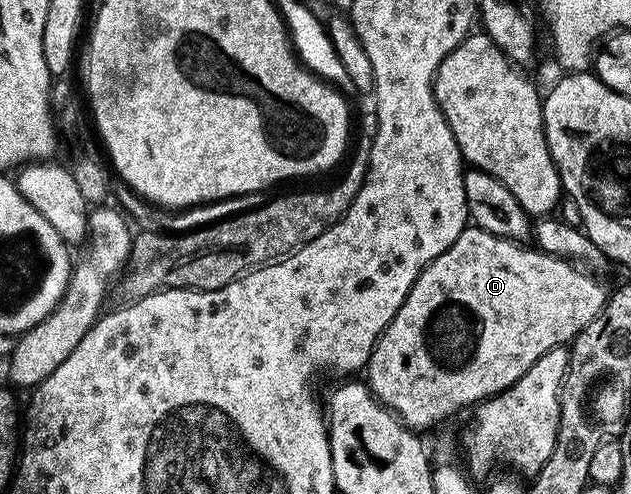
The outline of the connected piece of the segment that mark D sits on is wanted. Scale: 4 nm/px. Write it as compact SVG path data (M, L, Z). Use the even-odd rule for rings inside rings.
M468 228L444 253L432 259L422 269L416 282L412 284L404 304L400 304L400 312L396 312L396 316L392 316L388 328L375 344L364 371L364 381L375 398L383 406L389 408L409 430L423 432L422 430L428 429L429 426L434 426L437 422L442 422L445 418L460 413L465 406L477 407L479 402L484 402L502 390L507 390L513 382L520 380L520 376L524 376L524 372L528 372L528 368L532 368L532 364L536 364L536 360L540 360L540 356L544 356L544 352L548 352L554 346L566 346L573 342L574 337L585 326L592 324L592 320L606 307L608 290L598 283L601 281L597 277L591 276L575 263L567 262L565 258L544 254L537 248L525 250L526 248L525 245L512 242L509 238L490 234L486 230Z

